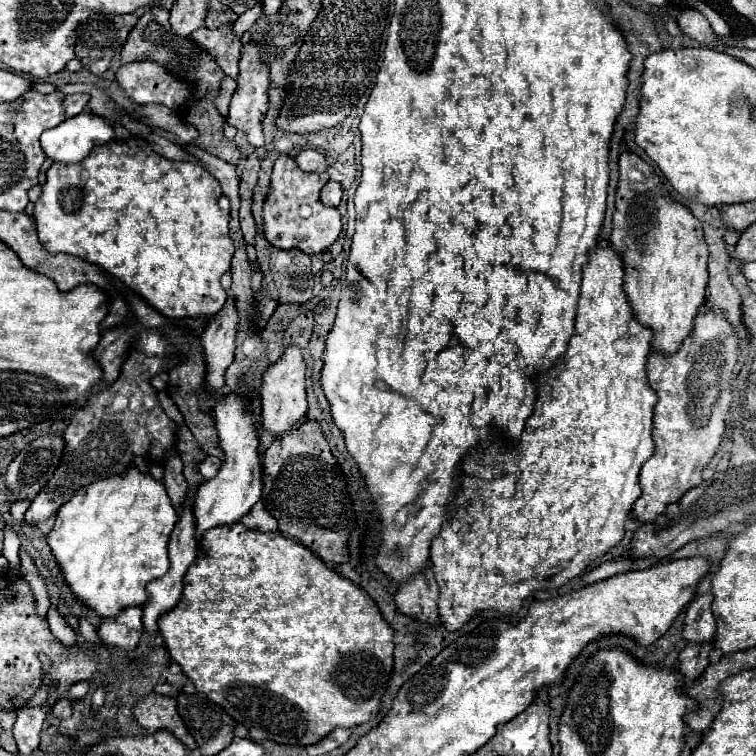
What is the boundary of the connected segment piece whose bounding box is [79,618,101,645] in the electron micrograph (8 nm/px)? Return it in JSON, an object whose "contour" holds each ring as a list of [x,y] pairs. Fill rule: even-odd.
{"contour":[[[84,618],[80,620],[80,633],[82,638],[91,645],[101,645],[101,640],[93,626]]]}

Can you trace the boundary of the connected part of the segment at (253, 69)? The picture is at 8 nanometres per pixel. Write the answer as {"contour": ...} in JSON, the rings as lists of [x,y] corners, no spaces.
{"contour":[[[246,44],[242,48],[242,60],[240,60],[240,76],[238,76],[238,88],[232,94],[230,110],[228,110],[228,124],[232,124],[238,130],[244,130],[248,136],[248,142],[256,148],[264,146],[262,136],[262,120],[268,112],[268,66],[258,62],[258,48],[254,44]]]}

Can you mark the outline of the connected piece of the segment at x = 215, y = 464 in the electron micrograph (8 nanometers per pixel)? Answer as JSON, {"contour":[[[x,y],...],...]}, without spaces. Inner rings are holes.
{"contour":[[[208,456],[202,464],[200,464],[200,474],[208,480],[208,478],[214,478],[216,474],[218,474],[218,470],[220,470],[220,466],[222,466],[222,462],[218,460],[218,458],[214,458],[214,456]]]}

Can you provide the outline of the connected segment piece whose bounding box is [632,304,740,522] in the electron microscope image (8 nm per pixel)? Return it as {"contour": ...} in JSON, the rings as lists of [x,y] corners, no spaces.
{"contour":[[[704,304],[690,334],[674,354],[654,350],[648,356],[648,380],[658,394],[654,408],[654,454],[640,472],[642,496],[634,502],[634,514],[640,522],[654,522],[668,504],[682,498],[686,490],[702,482],[702,470],[708,466],[720,446],[726,430],[726,414],[732,404],[732,378],[738,364],[740,336],[720,316]]]}

